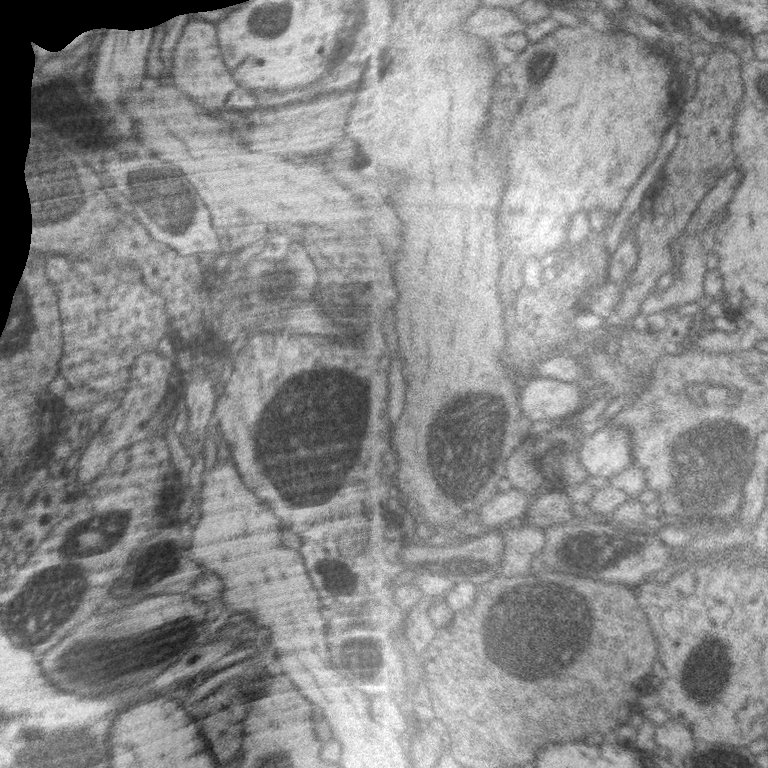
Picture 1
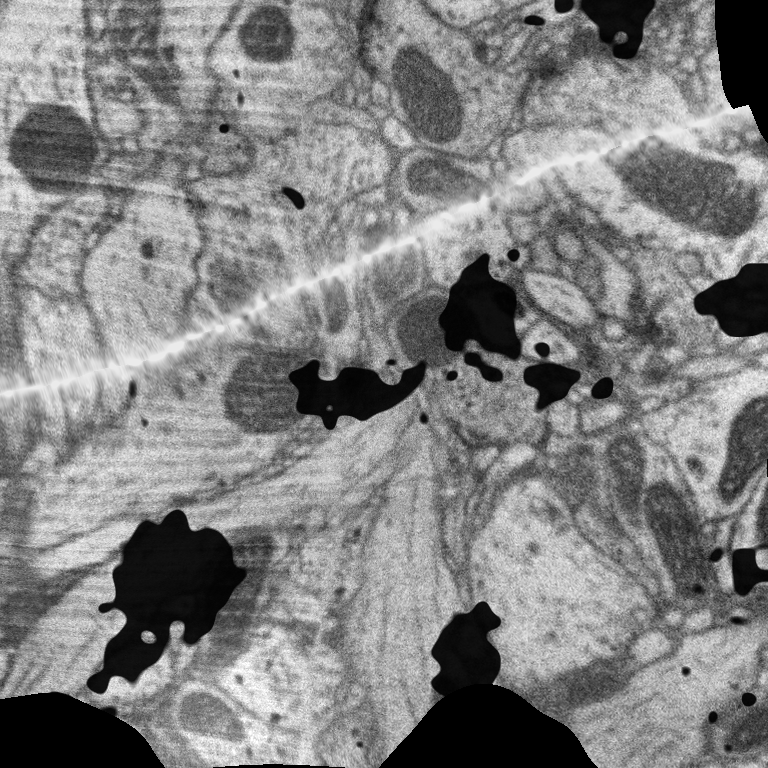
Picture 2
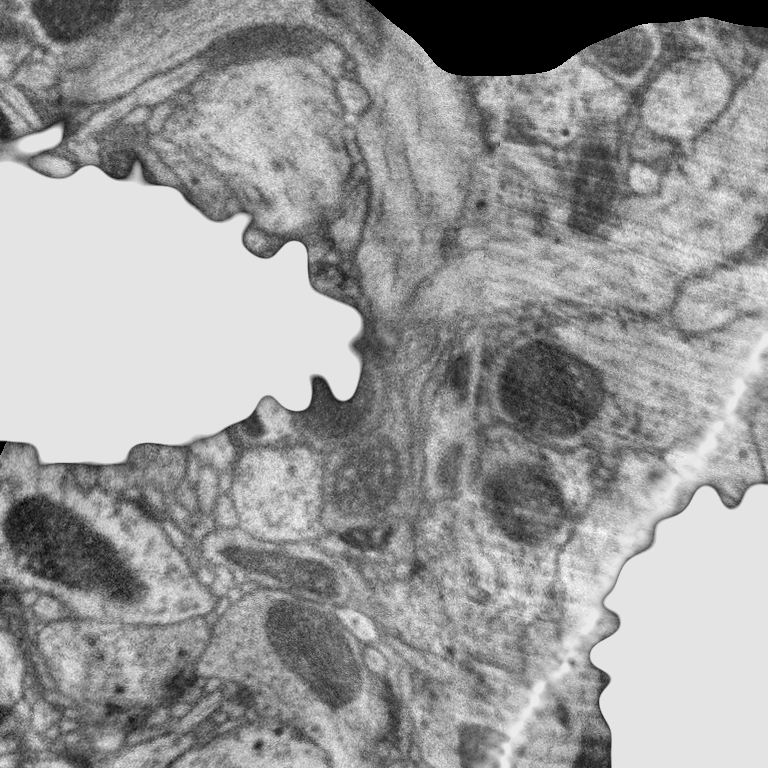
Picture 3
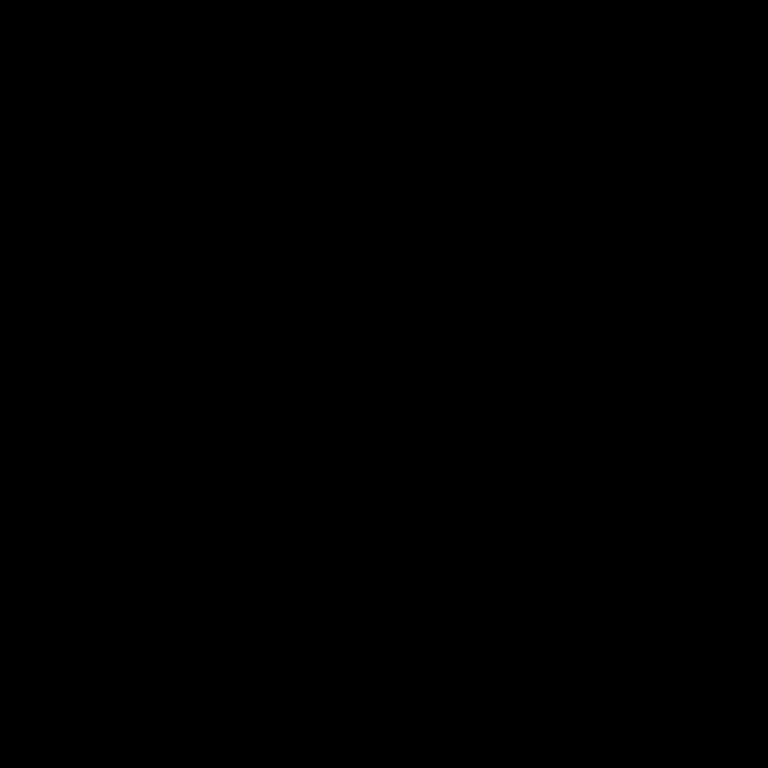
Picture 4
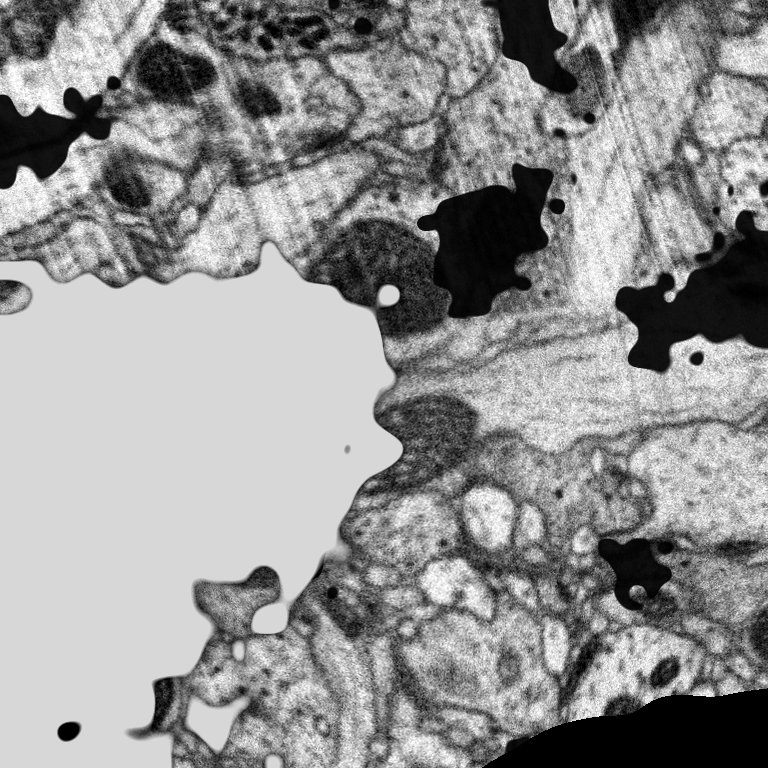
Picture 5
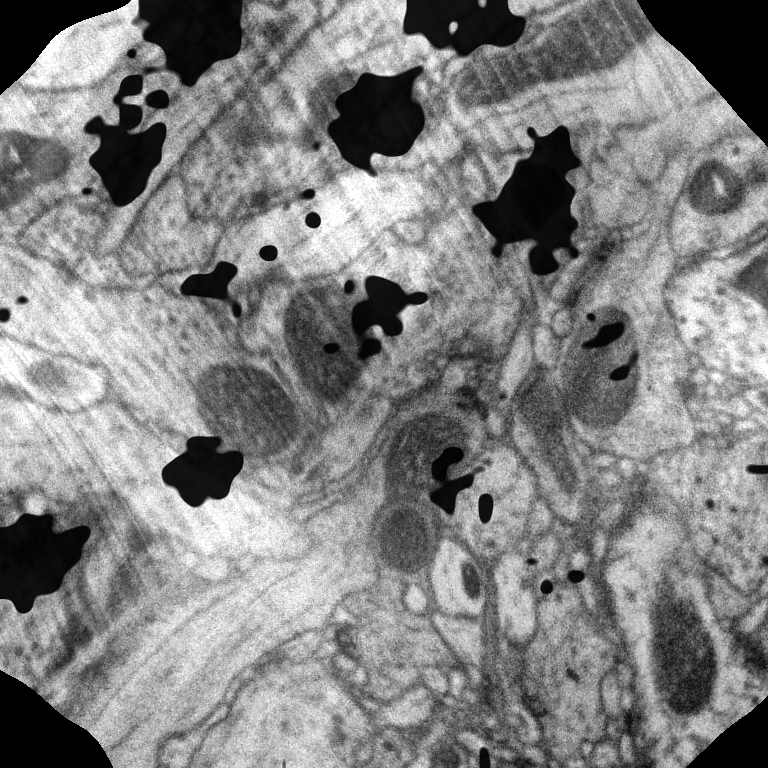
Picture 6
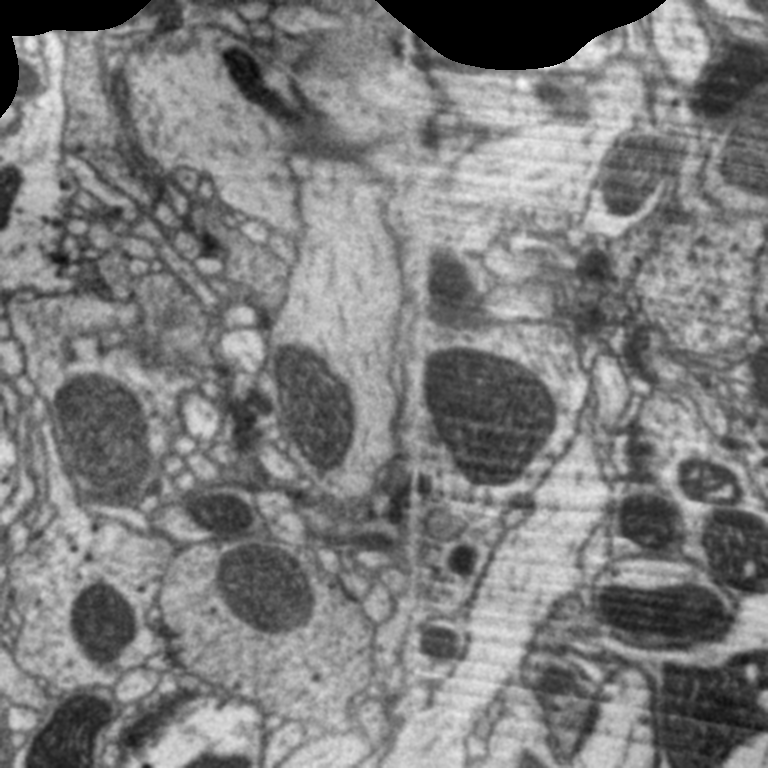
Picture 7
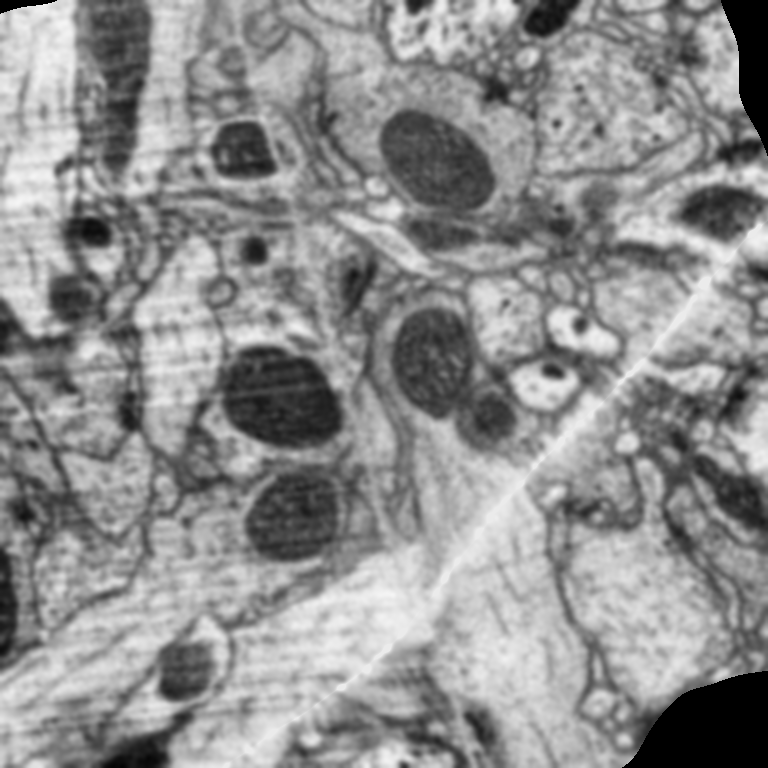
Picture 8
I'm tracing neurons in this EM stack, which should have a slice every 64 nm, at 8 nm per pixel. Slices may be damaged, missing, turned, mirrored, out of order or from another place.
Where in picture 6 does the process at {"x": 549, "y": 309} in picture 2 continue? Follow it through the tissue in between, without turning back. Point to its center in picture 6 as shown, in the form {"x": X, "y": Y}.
{"x": 516, "y": 617}

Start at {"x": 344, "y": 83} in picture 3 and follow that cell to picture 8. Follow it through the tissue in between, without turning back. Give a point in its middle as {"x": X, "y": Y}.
{"x": 599, "y": 702}

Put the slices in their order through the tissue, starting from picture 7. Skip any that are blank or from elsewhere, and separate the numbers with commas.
7, 1, 5, 8, 6, 3, 2

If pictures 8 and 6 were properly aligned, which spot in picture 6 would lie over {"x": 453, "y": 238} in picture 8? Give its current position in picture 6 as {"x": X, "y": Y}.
{"x": 540, "y": 412}

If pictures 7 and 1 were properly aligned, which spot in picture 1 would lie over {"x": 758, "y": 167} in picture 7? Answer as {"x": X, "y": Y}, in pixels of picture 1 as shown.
{"x": 51, "y": 199}

